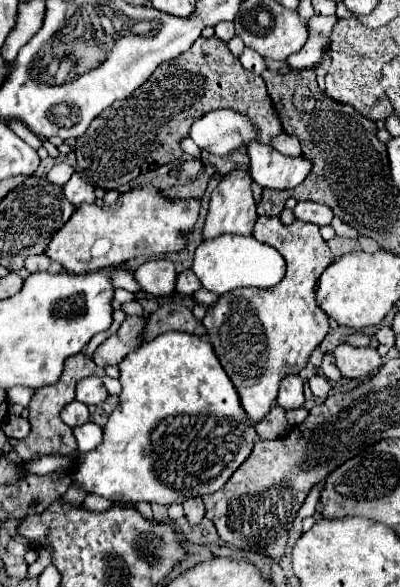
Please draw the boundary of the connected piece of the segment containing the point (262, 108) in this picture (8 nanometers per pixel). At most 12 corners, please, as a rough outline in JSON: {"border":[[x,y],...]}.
{"border":[[200,37],[76,139],[116,189],[182,157],[196,119],[232,109],[282,133],[262,77]]}

